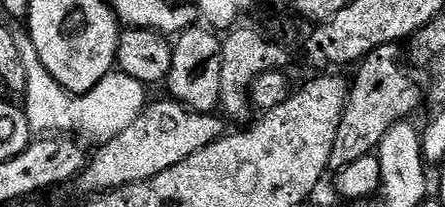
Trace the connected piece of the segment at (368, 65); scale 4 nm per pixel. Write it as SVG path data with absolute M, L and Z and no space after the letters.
M401 44L379 46L356 65L357 73L351 76L349 97L339 122L339 131L335 134L335 147L331 149L329 166L334 173L351 166L351 162L358 158L374 155L379 142L383 142L383 134L387 134L387 130L391 130L391 126L400 120L409 120L412 112L420 106L421 96L423 100L422 85L420 88L405 69L401 50Z

